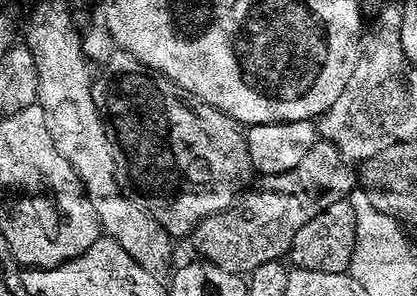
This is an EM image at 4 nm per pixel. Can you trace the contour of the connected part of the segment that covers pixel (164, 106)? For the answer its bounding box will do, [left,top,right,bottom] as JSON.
[92,49,254,240]

